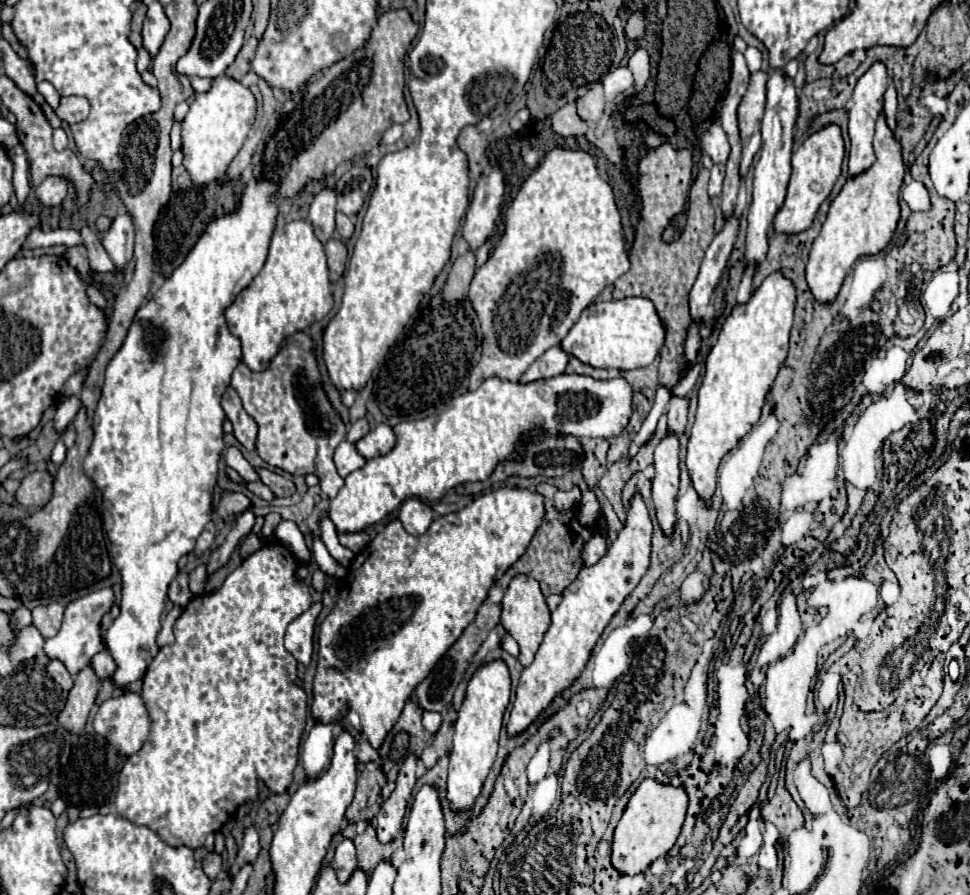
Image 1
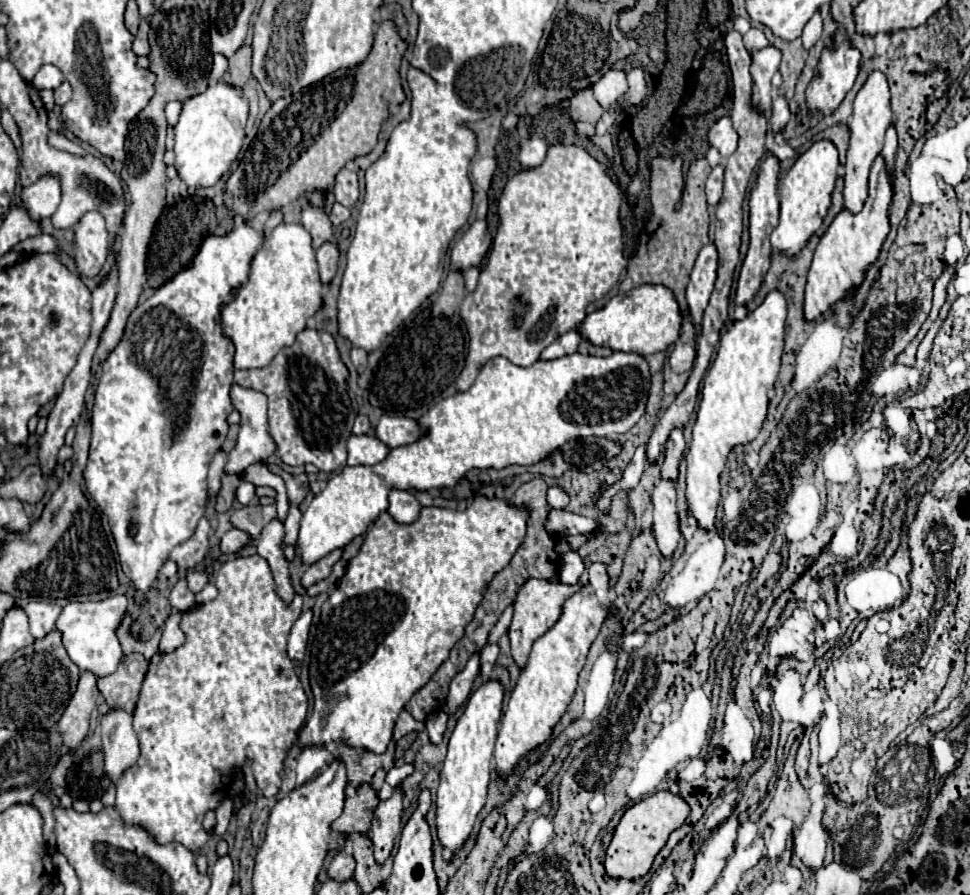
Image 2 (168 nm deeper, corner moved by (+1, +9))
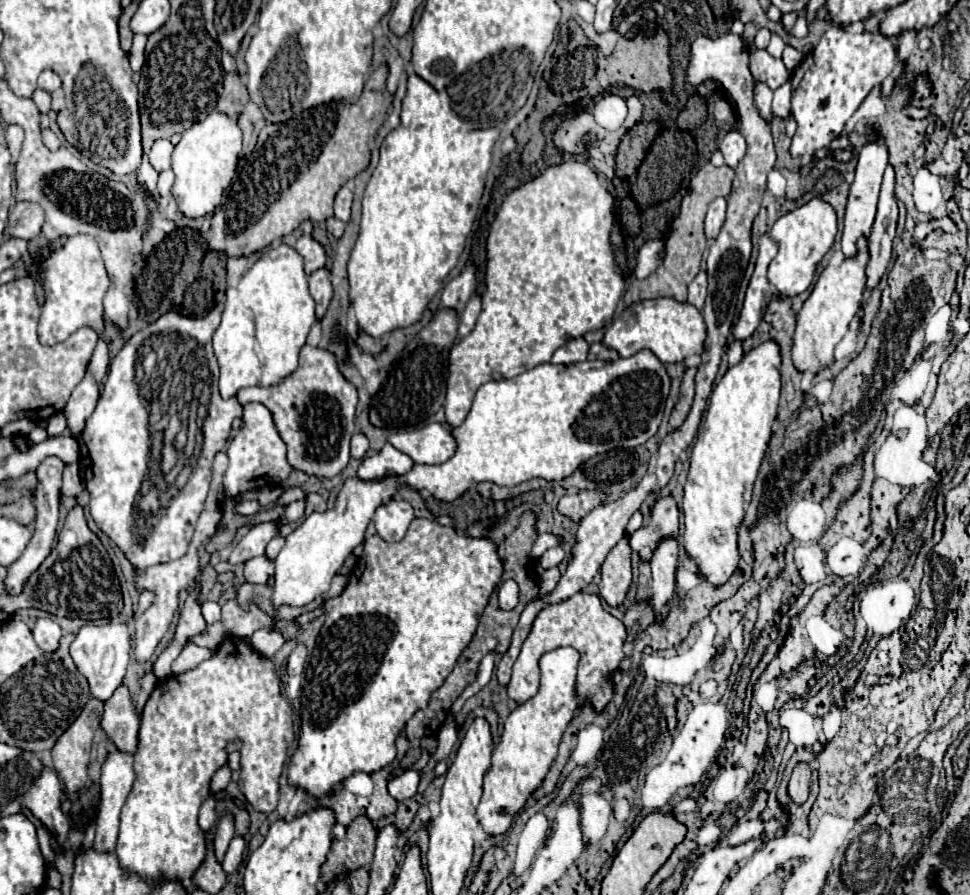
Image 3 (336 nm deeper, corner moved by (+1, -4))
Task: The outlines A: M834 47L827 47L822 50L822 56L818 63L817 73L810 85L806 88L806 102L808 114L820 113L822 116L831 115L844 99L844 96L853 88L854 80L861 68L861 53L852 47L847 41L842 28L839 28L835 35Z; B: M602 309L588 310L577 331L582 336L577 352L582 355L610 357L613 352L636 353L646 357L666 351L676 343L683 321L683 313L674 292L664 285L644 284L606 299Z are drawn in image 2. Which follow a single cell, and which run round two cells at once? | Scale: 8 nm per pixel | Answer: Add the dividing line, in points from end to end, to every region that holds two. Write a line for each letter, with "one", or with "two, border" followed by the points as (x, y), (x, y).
A: one
B: two, border (583, 340), (585, 338), (597, 346), (608, 347), (612, 352)

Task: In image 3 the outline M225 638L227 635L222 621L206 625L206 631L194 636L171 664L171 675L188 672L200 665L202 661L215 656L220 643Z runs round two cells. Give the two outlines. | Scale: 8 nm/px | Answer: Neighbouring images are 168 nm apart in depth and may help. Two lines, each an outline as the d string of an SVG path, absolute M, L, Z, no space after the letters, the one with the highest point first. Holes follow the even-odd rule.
M217 621L206 625L206 631L194 636L191 641L200 647L217 650L225 638L227 638L227 635L224 625L222 625L222 621Z
M189 642L186 647L183 648L182 653L178 655L178 658L171 664L171 675L180 675L184 672L188 672L204 660L209 660L210 657L215 656L217 650L210 650L210 648L200 647Z

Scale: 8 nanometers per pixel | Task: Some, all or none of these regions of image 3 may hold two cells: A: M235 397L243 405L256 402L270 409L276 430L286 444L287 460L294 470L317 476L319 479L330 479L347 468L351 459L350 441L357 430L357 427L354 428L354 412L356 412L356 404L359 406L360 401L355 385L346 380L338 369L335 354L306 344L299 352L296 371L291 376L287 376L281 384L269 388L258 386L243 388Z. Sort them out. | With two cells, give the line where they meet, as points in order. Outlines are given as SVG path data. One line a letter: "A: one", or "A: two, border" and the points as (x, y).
A: one

